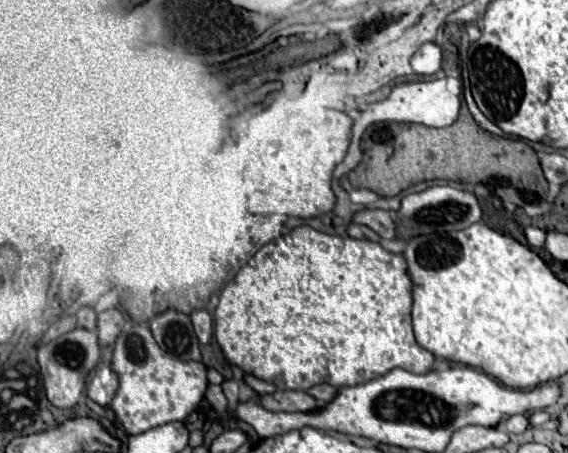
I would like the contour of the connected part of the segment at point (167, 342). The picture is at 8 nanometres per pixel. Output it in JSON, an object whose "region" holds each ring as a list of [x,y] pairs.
{"region":[[[165,310],[149,322],[149,328],[157,344],[171,358],[201,360],[199,340],[193,332],[193,324],[187,314],[177,312],[177,310]]]}

